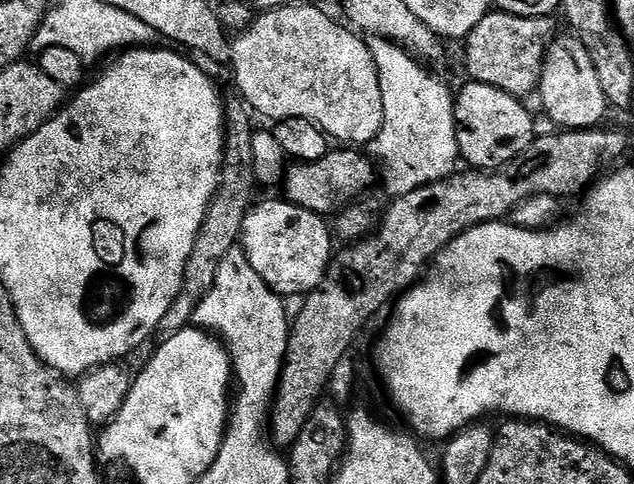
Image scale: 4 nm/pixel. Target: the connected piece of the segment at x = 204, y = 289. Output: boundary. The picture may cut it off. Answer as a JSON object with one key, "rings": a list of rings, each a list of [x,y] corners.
{"rings":[[[243,97],[235,98],[229,98],[224,104],[224,164],[220,166],[220,184],[198,229],[194,249],[190,249],[184,274],[184,290],[178,293],[176,302],[170,305],[170,309],[166,309],[166,317],[162,317],[160,322],[159,334],[164,337],[183,331],[195,320],[196,306],[216,284],[218,265],[222,265],[226,253],[230,253],[230,249],[240,243],[242,225],[258,199],[258,184],[254,173],[254,112]]]}

